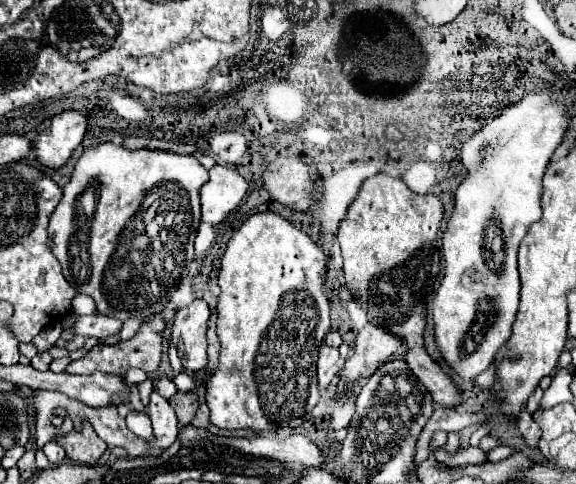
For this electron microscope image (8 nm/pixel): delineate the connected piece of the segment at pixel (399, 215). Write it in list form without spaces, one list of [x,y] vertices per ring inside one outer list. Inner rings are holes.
[[[378,173],[362,183],[358,197],[348,207],[338,227],[338,245],[344,257],[344,279],[354,299],[366,307],[368,321],[398,333],[408,343],[406,361],[414,375],[426,385],[434,401],[446,409],[456,409],[462,395],[444,373],[444,369],[428,357],[422,345],[426,327],[426,297],[438,277],[438,233],[444,217],[442,201],[436,195],[418,195],[410,191],[402,179]]]

